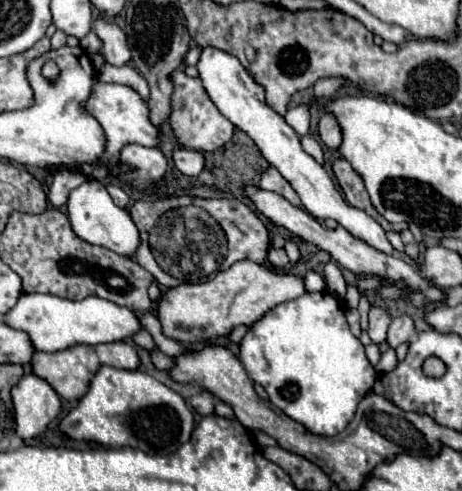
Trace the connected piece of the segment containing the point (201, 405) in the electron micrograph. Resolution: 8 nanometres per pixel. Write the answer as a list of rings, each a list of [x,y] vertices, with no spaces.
[[[201,391],[199,395],[193,395],[193,397],[189,399],[189,403],[191,403],[191,407],[193,407],[201,417],[213,413],[213,397],[211,397],[209,393],[205,393],[205,391]]]

